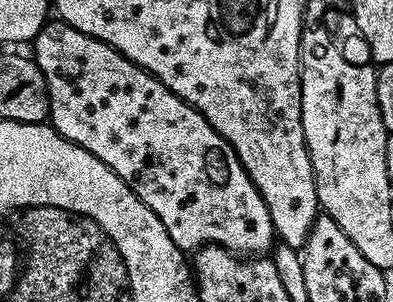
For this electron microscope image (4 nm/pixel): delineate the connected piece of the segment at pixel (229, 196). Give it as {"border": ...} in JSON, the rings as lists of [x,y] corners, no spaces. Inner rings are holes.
{"border":[[[62,19],[48,20],[40,33],[35,36],[33,48],[35,48],[33,60],[39,70],[43,72],[43,78],[47,84],[47,98],[51,100],[49,121],[55,132],[59,133],[65,140],[72,141],[73,144],[89,151],[101,163],[105,163],[111,168],[136,193],[141,199],[141,203],[149,206],[157,215],[157,219],[161,219],[165,231],[169,231],[169,239],[173,239],[175,245],[184,251],[195,251],[204,245],[221,245],[239,255],[259,255],[272,248],[276,235],[265,199],[252,183],[251,176],[244,171],[238,155],[235,154],[234,147],[224,141],[223,136],[192,105],[186,105],[173,91],[165,88],[153,74],[147,73],[140,65],[134,65],[132,61],[122,57],[112,45],[107,45],[95,37],[77,31]]]}

